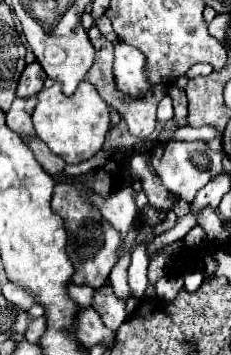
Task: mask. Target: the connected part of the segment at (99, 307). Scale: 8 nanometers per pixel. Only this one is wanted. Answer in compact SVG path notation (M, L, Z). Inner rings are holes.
M104 284L102 288L96 290L96 294L94 294L94 298L92 298L92 308L100 314L104 326L110 328L110 330L114 330L114 332L120 328L120 324L122 324L122 322L126 320L126 316L128 316L126 300L114 296L110 284Z

